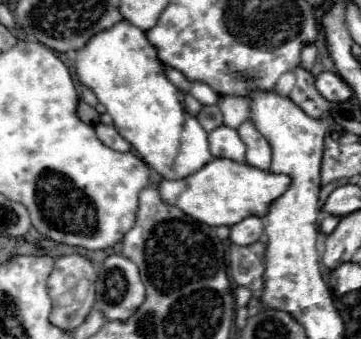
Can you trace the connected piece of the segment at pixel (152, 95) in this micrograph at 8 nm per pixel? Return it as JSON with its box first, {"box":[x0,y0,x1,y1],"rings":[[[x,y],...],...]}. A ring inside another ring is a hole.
{"box":[75,19,213,179],"rings":[[[123,19],[109,27],[109,31],[93,35],[93,39],[77,51],[75,73],[79,81],[95,93],[99,103],[105,105],[119,135],[129,141],[135,153],[161,177],[183,179],[213,159],[207,131],[197,117],[185,111],[185,95],[167,79],[155,47],[139,27]]]}

